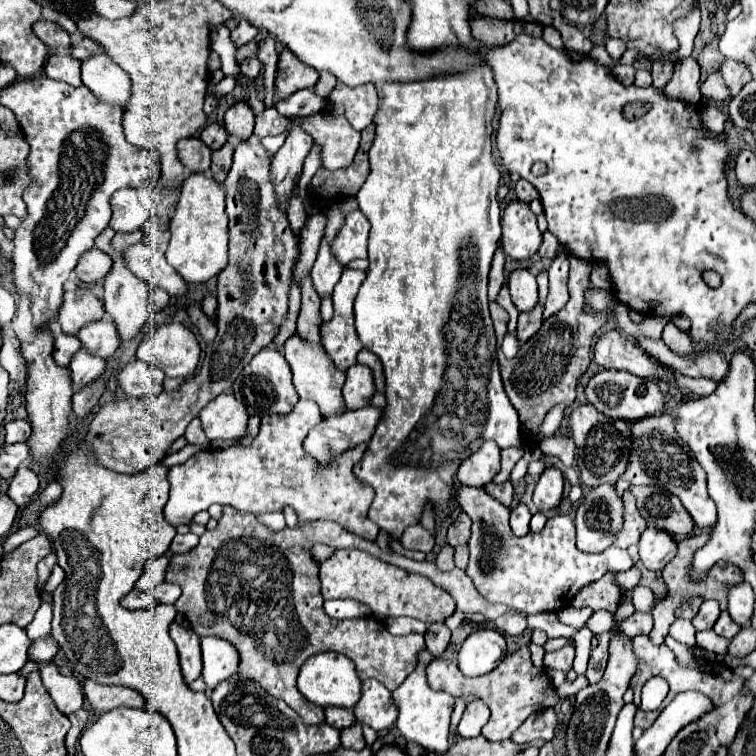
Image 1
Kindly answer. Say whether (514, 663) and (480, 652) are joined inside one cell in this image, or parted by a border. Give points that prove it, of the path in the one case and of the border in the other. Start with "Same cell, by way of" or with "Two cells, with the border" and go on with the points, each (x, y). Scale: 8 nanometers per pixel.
Two cells, with the border (457, 659), (459, 670), (461, 670), (461, 672), (465, 676), (477, 677), (484, 676), (485, 674), (492, 672), (505, 659), (506, 655)

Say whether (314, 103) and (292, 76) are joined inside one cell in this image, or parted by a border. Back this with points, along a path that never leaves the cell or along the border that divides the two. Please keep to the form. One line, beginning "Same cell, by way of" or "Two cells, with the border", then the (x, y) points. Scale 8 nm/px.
Two cells, with the border (278, 101), (289, 99), (289, 96), (292, 96), (295, 92), (298, 92), (299, 90), (314, 89)

